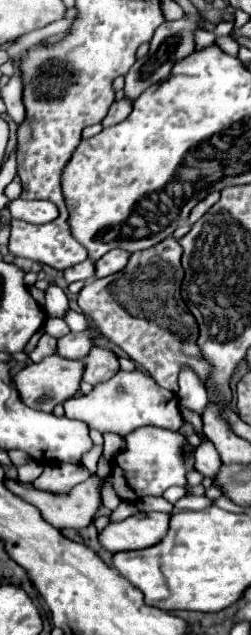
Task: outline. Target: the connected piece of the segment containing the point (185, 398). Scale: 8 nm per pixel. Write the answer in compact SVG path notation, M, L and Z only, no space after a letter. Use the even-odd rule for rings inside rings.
M188 366L180 368L178 386L180 386L180 390L178 390L180 406L202 414L204 404L208 402L208 396L206 396L206 390L204 390L200 378L196 376L196 372L192 368L188 368Z

